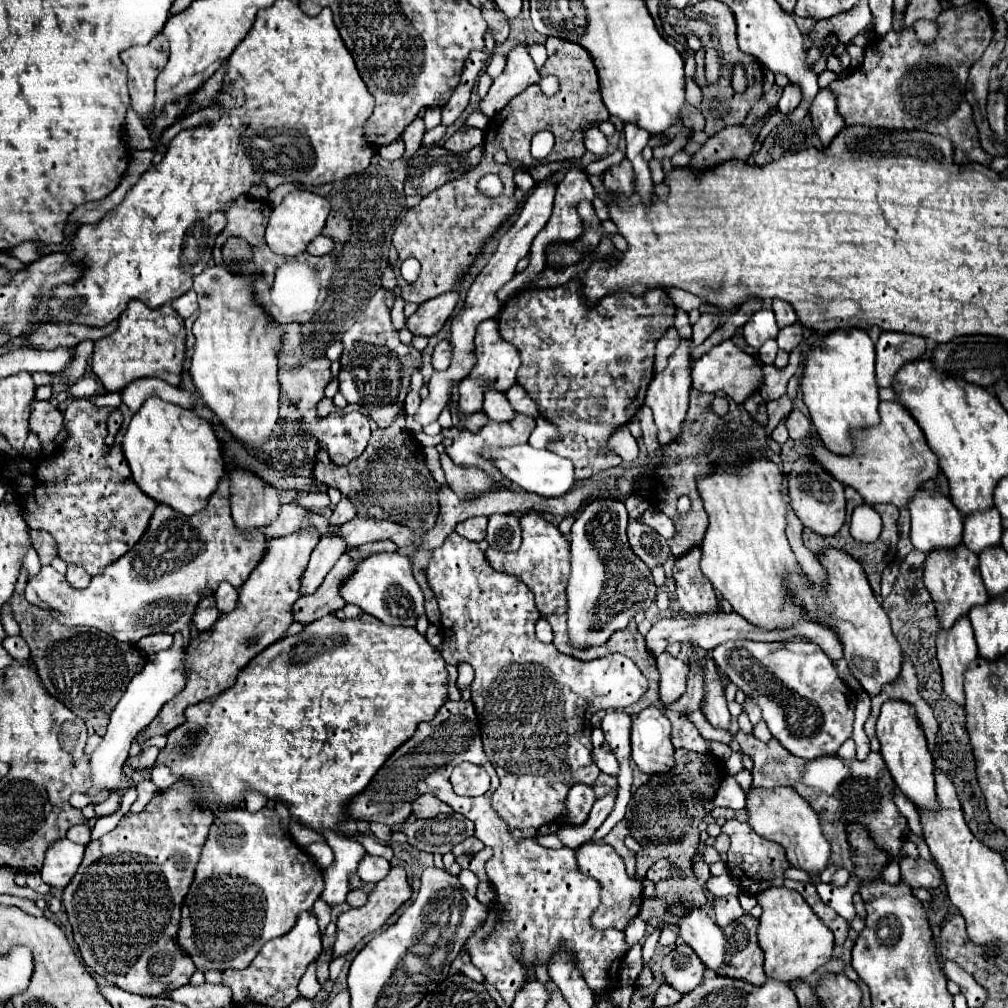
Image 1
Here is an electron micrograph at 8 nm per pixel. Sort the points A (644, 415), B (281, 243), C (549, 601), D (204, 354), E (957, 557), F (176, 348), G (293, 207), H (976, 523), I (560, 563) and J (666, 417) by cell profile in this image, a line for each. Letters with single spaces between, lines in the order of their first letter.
A
B G
C I
D
E
F
H
J

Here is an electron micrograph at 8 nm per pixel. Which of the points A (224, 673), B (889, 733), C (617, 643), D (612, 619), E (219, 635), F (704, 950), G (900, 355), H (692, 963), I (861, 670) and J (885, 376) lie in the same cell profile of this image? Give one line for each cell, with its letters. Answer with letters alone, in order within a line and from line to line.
A E
B
C
D
F
G J
H
I

